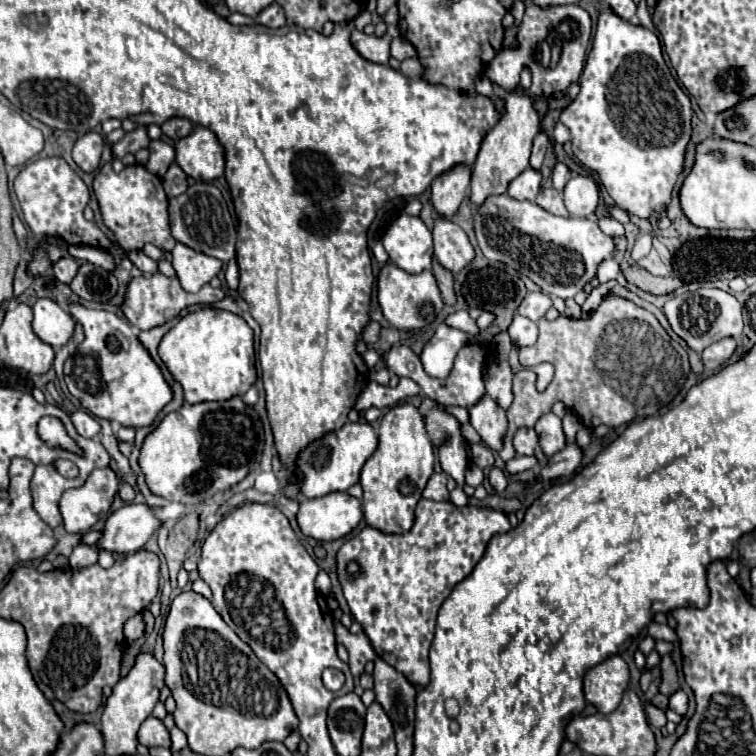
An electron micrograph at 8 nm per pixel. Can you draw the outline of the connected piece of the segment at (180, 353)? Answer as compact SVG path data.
M205 307L187 313L161 341L159 355L171 375L183 385L187 403L225 401L243 395L255 383L255 347L253 329L243 317Z

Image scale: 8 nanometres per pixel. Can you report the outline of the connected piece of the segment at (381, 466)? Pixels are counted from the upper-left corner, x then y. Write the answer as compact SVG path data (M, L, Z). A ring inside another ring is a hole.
M401 403L381 419L379 447L367 459L361 471L363 487L363 515L367 525L379 527L385 533L405 533L413 525L413 511L421 499L429 477L433 475L435 455L433 443L427 435L423 415L411 403Z

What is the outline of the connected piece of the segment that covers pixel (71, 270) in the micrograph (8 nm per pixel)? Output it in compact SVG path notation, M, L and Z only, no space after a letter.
M65 255L65 257L61 257L59 261L53 263L53 275L55 275L55 279L61 281L61 283L65 283L65 285L69 285L73 281L77 269L79 269L79 261L73 259L71 255Z

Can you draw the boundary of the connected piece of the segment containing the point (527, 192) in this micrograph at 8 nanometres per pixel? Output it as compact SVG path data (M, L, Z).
M527 167L521 175L517 175L517 179L513 179L509 183L509 189L507 189L507 195L511 195L513 199L529 199L533 201L537 191L541 189L541 181L543 181L543 175L541 171L533 171L533 167Z

